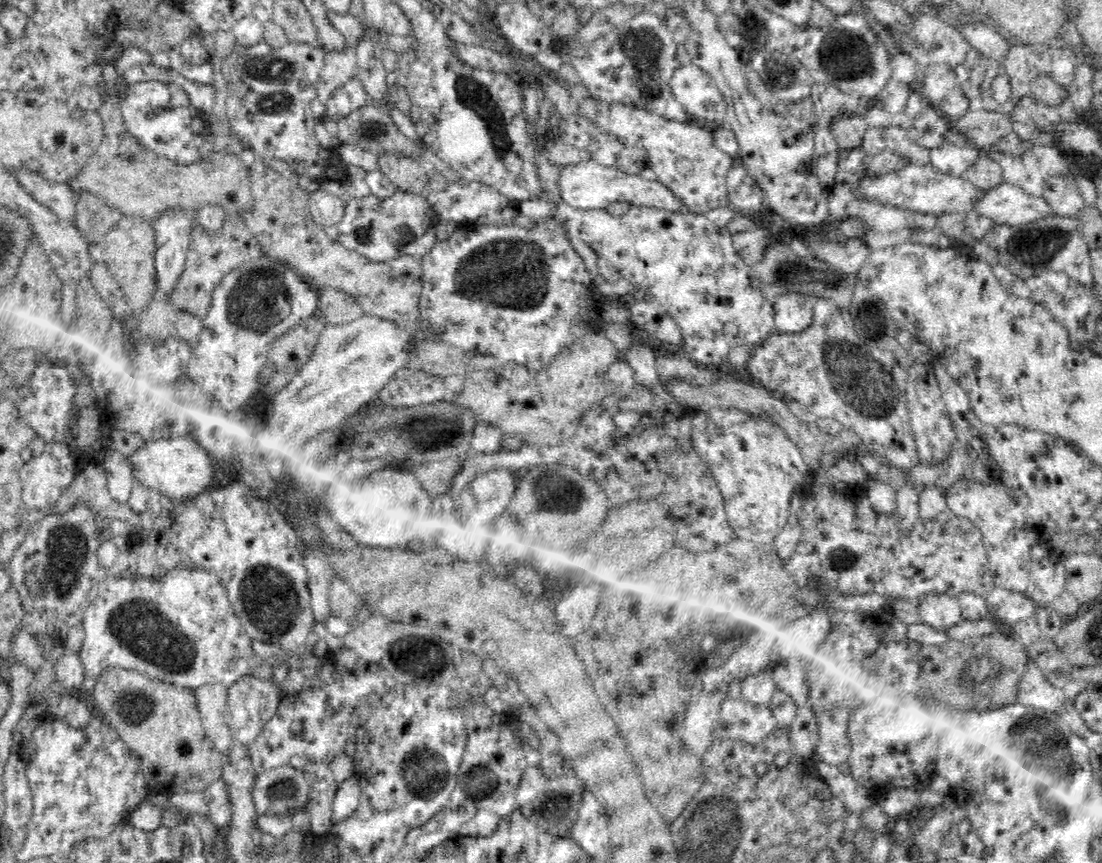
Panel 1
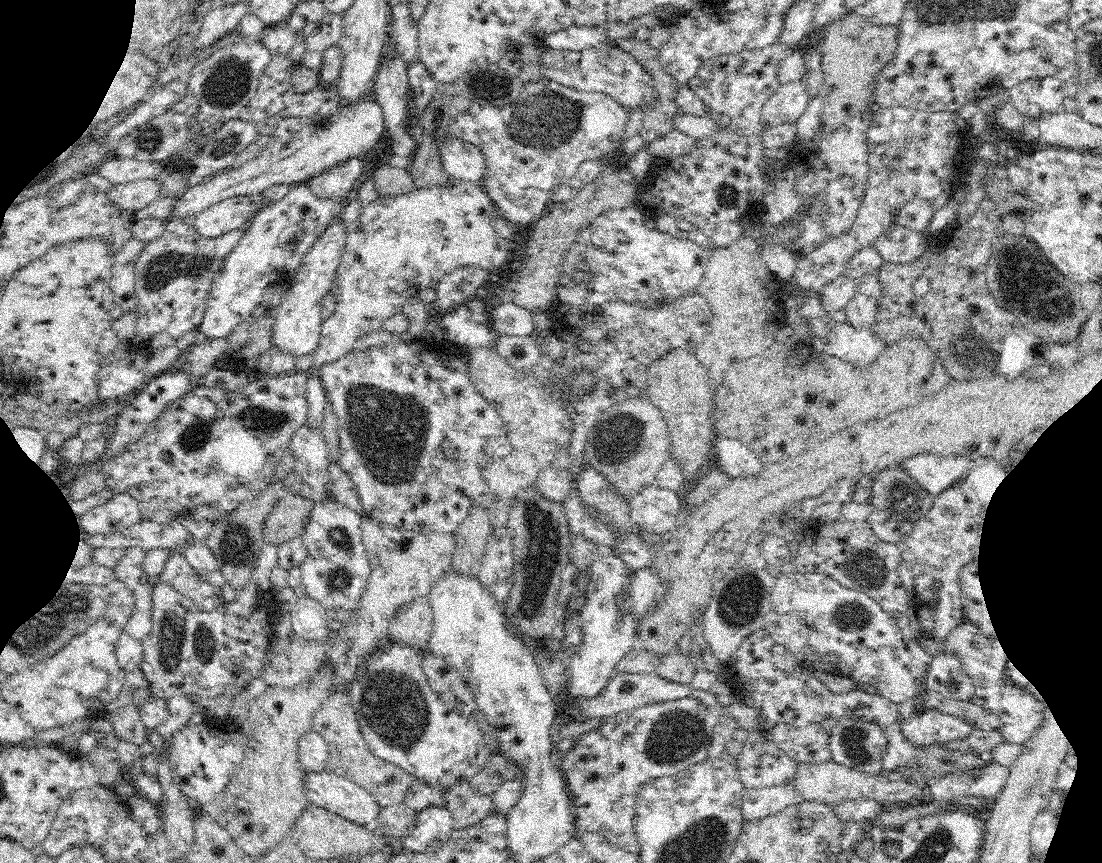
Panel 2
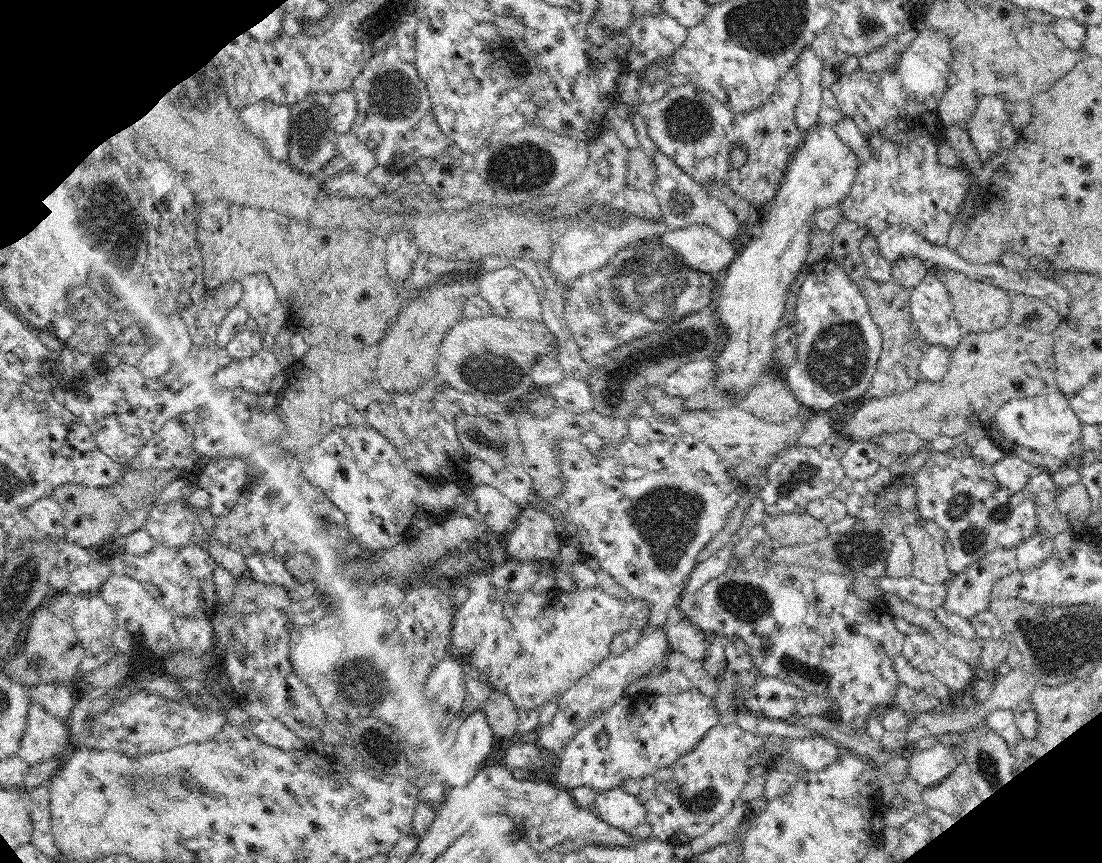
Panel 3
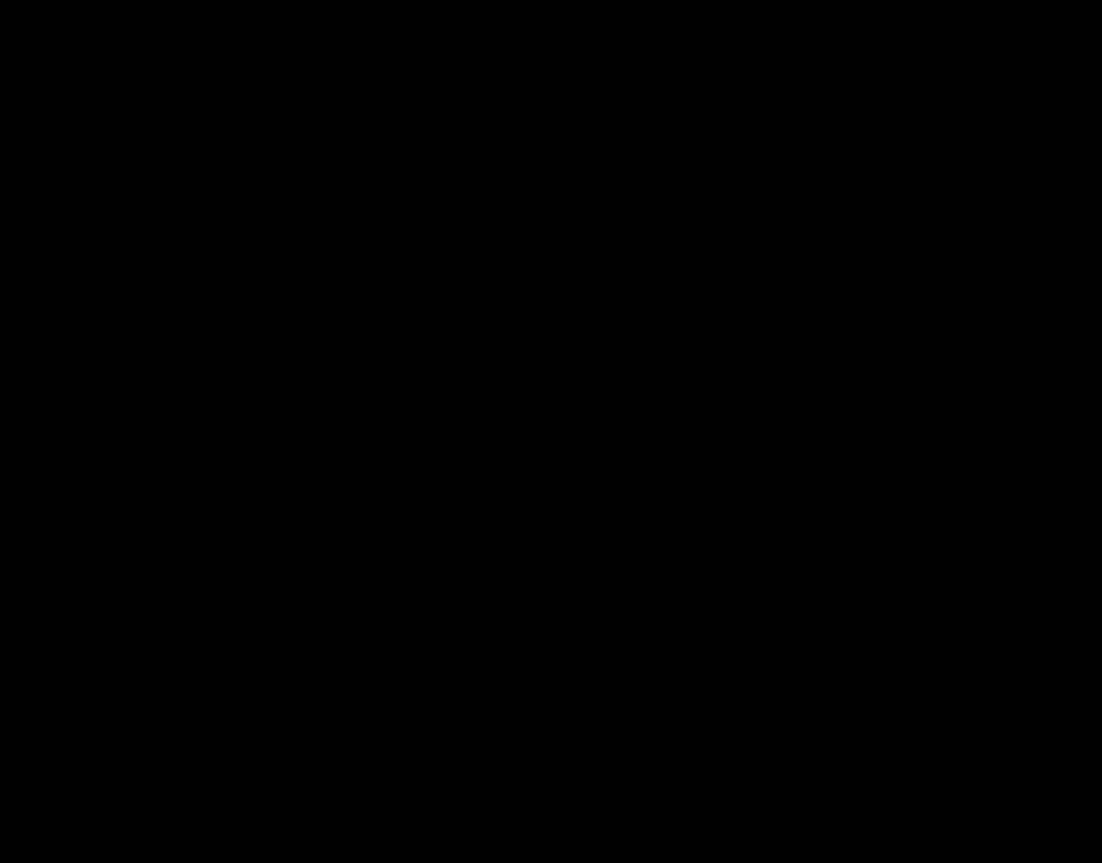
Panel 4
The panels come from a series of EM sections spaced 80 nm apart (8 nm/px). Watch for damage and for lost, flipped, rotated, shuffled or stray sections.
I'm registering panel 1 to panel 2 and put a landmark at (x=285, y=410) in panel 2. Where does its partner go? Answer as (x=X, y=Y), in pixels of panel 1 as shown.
(x=510, y=180)

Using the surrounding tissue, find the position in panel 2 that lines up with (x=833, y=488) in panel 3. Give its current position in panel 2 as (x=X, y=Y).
(x=305, y=580)

